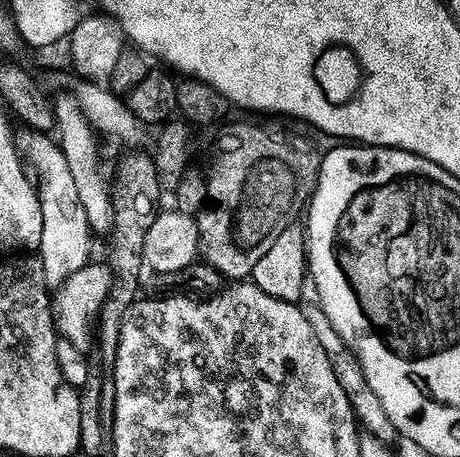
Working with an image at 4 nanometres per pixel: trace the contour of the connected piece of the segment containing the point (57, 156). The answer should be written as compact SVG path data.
M29 127L23 128L22 131L22 134L17 134L16 144L19 154L28 162L32 173L34 168L33 176L36 178L40 211L44 219L44 231L40 231L40 243L36 253L42 259L46 284L60 287L91 260L92 230L84 206L77 195L75 180L64 157L64 151L57 140L45 132L35 132Z

